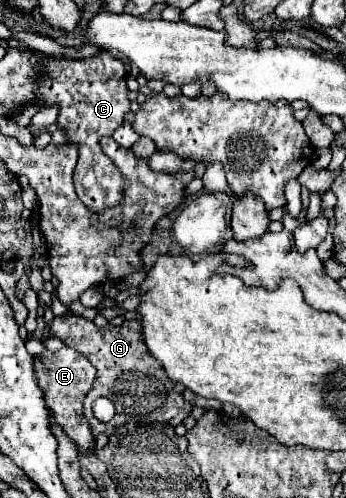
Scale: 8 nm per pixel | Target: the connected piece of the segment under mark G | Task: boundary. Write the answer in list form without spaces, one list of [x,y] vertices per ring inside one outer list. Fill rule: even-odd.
[[[65,312],[51,320],[49,334],[51,338],[59,338],[63,344],[85,354],[89,362],[97,368],[95,384],[85,398],[85,418],[89,420],[95,438],[99,434],[113,436],[129,420],[163,422],[175,428],[189,416],[191,404],[183,398],[185,386],[169,380],[161,364],[153,360],[153,356],[149,356],[141,340],[141,326],[137,320],[125,320],[121,326],[107,324],[105,328],[99,328],[91,320],[85,320],[75,312]],[[99,396],[105,396],[115,404],[115,416],[109,422],[99,422],[93,416],[91,406]]]

